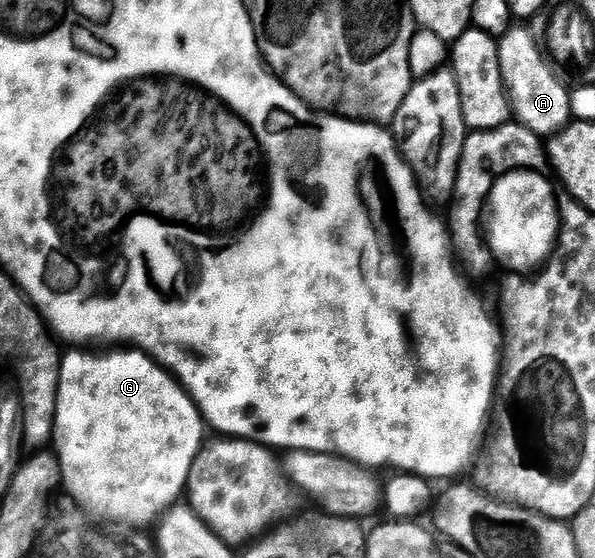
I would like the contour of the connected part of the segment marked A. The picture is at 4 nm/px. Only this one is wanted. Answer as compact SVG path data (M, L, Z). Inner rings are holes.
M511 27L510 31L501 37L498 49L502 71L506 73L506 85L510 93L512 112L517 123L541 138L549 138L554 133L561 132L572 120L571 89L565 88L561 78L550 69L551 61L543 49L543 53L538 49L533 34L526 28Z

